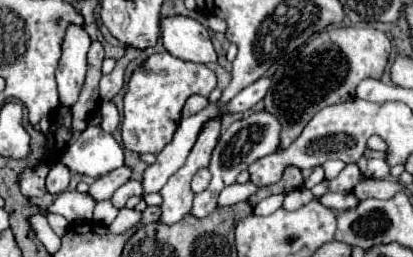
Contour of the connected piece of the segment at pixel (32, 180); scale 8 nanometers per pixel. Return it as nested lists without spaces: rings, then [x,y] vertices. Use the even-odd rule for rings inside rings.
[[[41,164],[37,170],[25,170],[19,176],[19,186],[21,186],[23,196],[27,196],[27,198],[43,196],[47,192],[47,188],[45,188],[47,172],[49,172],[49,166],[47,164]]]

